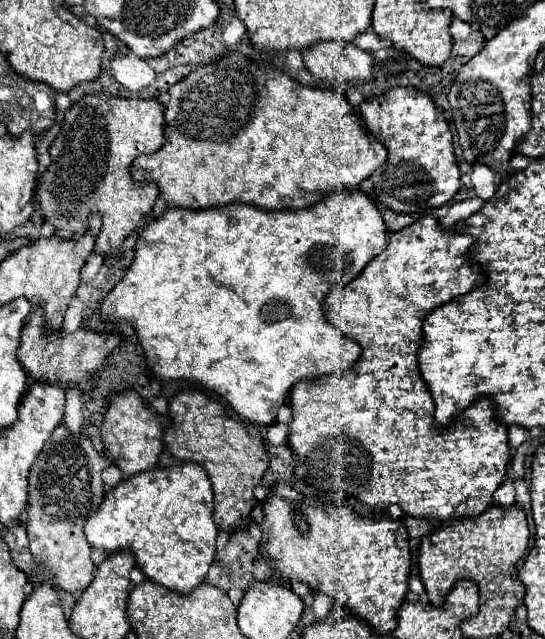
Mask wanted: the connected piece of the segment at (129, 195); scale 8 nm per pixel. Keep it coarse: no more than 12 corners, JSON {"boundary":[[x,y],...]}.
{"boundary":[[87,95],[65,115],[37,201],[55,237],[103,217],[121,255],[155,185],[131,163],[165,143],[157,99]]}

